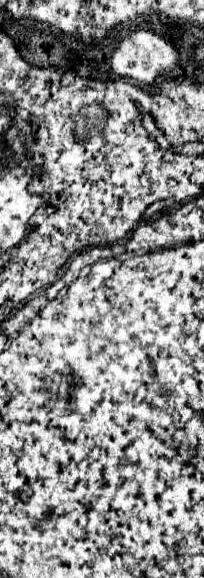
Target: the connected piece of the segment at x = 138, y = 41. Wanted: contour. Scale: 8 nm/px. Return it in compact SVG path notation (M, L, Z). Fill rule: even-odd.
M135 31L125 37L111 57L117 75L141 85L155 85L159 75L179 67L179 53L151 31Z

